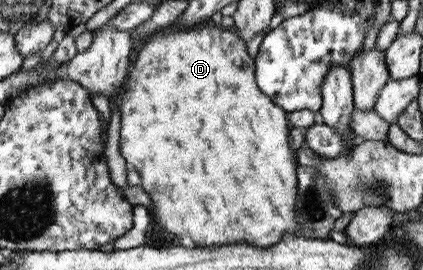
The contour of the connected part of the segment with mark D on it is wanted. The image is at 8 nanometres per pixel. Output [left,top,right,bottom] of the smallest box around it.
[118,23,301,249]

